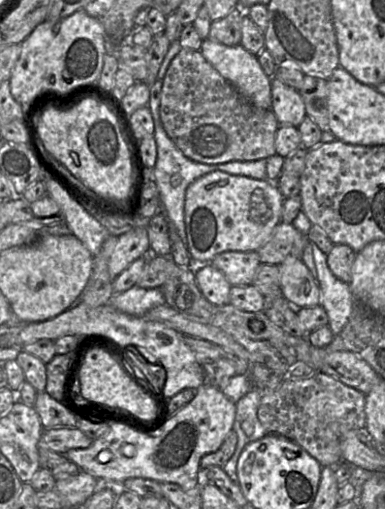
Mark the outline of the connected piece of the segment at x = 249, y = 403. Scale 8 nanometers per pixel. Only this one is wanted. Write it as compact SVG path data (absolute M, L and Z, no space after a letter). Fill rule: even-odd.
M266 385L265 389L251 389L236 402L236 415L232 430L238 437L237 446L233 456L223 467L223 470L235 483L238 483L237 462L245 446L268 435L257 417L261 398L266 393L268 393Z

